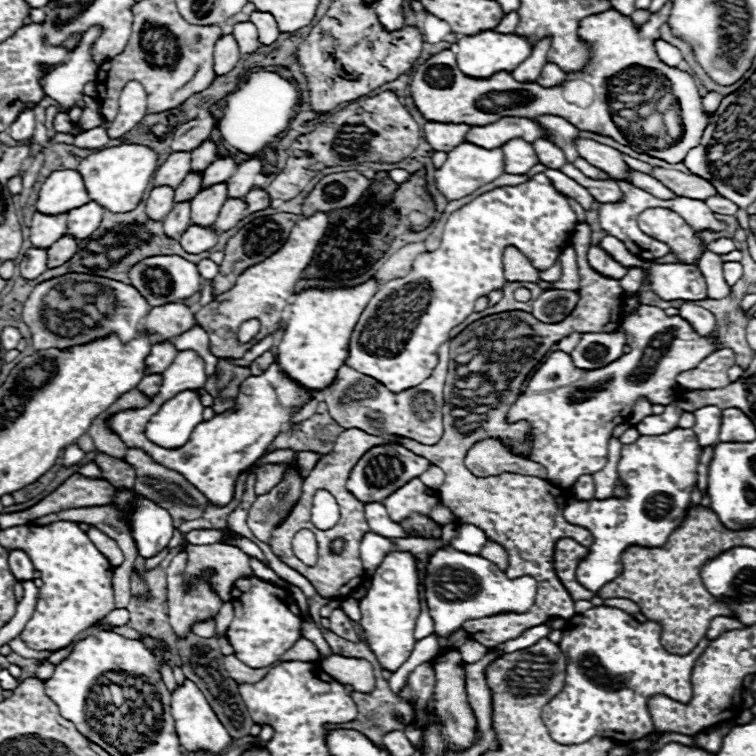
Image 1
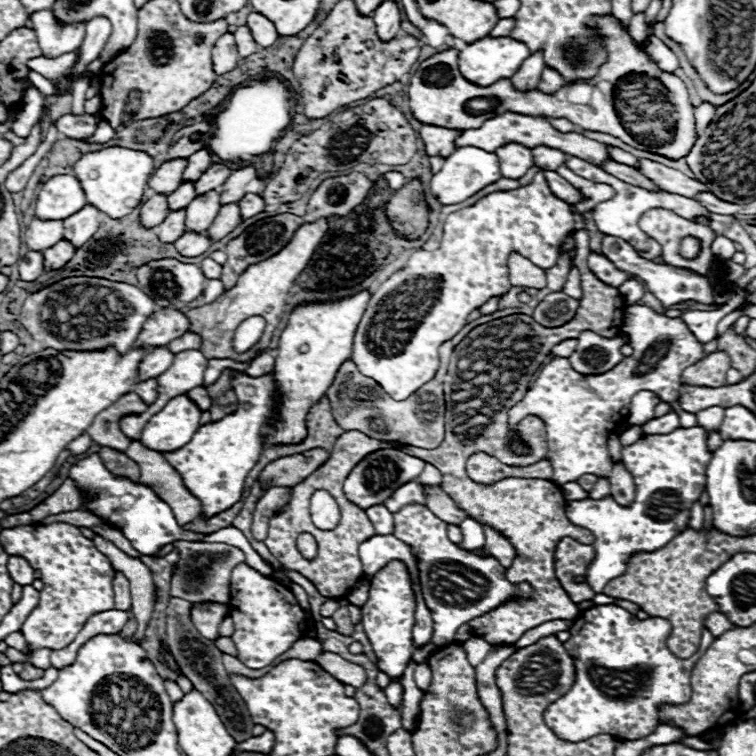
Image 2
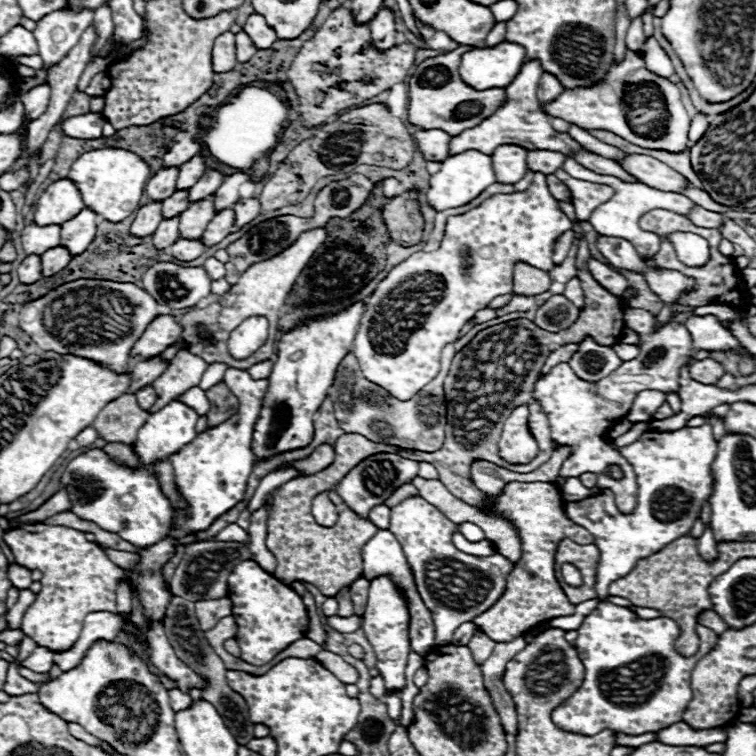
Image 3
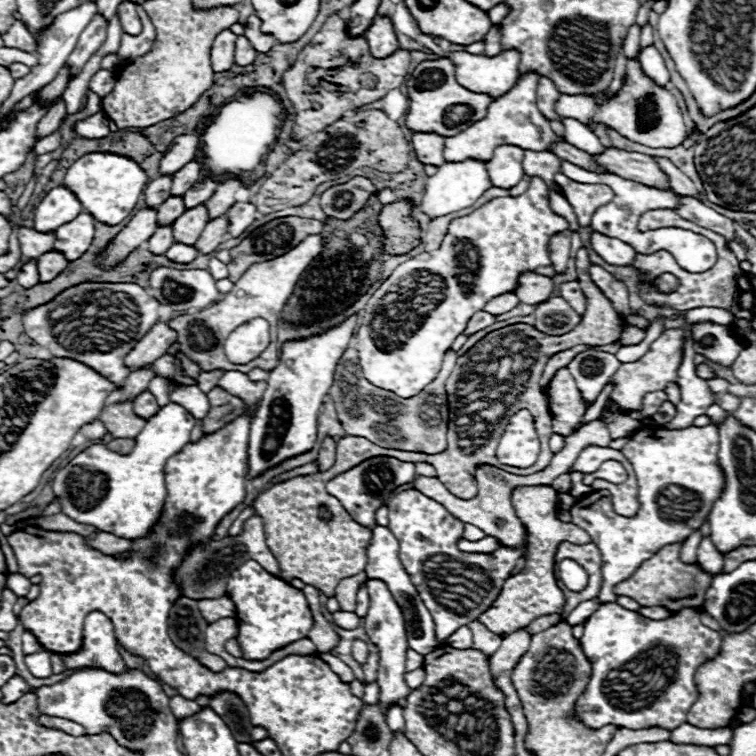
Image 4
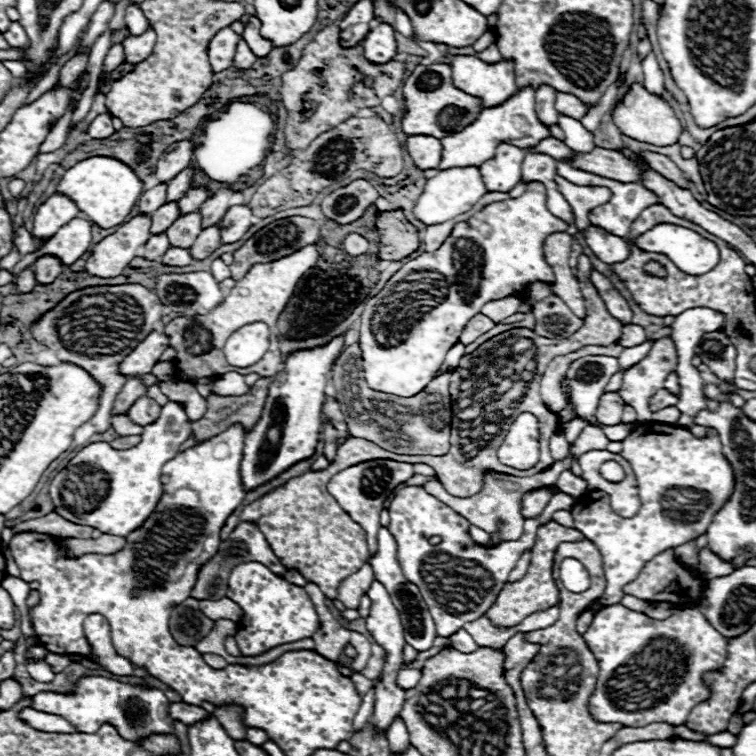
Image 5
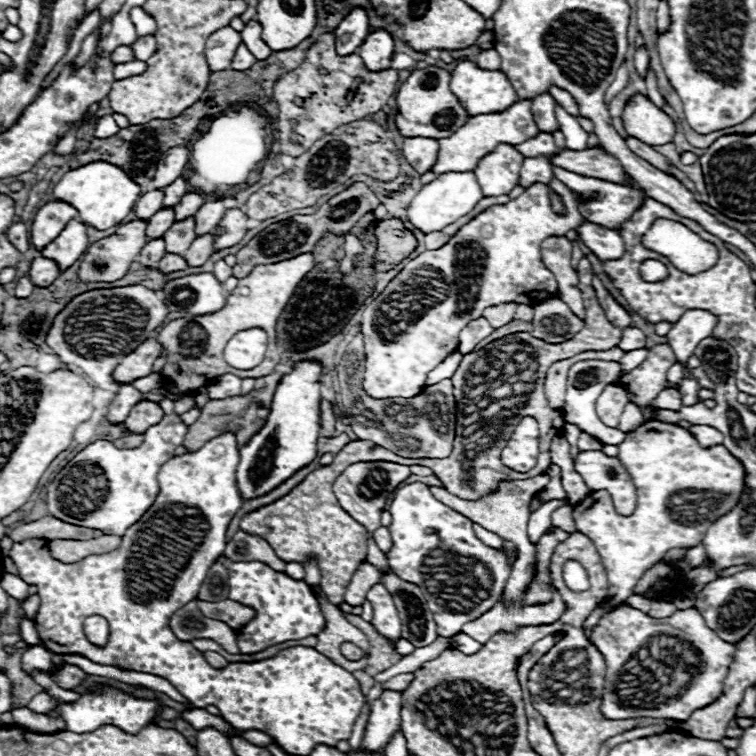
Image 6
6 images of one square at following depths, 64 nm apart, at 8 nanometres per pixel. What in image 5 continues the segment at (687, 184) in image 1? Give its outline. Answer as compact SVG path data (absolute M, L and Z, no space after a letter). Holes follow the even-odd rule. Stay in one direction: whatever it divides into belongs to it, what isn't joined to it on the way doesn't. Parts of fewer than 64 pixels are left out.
M594 148L588 154L576 154L574 160L570 160L572 166L594 172L598 176L622 180L622 182L640 182L640 164L634 164L630 158L626 158L620 150L606 150L606 148Z

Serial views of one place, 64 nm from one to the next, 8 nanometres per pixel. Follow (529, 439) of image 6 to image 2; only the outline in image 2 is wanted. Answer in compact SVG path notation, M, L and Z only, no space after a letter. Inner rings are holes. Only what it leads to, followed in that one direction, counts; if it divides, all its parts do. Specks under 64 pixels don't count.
M626 306L622 332L628 334L634 352L626 356L616 368L600 376L584 376L570 366L568 358L552 358L542 366L536 380L528 388L524 400L509 410L508 425L511 429L509 448L518 455L525 454L523 443L514 438L515 426L526 416L534 414L544 422L548 454L546 460L552 462L552 482L562 486L566 482L576 482L582 474L608 476L612 496L618 504L632 504L634 482L632 476L622 468L622 464L612 464L608 454L608 436L624 424L628 418L632 396L650 390L662 402L678 400L678 378L684 368L696 364L704 358L704 346L688 330L682 318L668 318L654 312L648 306Z

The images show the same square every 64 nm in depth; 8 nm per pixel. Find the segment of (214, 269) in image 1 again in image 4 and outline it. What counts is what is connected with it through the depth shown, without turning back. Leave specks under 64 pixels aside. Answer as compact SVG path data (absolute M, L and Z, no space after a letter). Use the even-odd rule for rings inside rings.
M212 258L210 262L208 262L208 272L212 274L212 278L214 280L222 280L222 278L228 278L228 270L226 270L226 264L222 264L220 260L216 260L216 258Z

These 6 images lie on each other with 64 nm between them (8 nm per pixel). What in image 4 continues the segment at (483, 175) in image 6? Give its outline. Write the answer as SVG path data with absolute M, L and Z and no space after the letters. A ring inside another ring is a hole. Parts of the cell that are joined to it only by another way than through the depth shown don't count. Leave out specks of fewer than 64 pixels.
M508 144L498 146L494 150L494 156L486 162L486 170L490 174L492 186L498 186L498 188L516 186L520 182L520 178L524 176L522 160L524 160L522 148L508 146Z

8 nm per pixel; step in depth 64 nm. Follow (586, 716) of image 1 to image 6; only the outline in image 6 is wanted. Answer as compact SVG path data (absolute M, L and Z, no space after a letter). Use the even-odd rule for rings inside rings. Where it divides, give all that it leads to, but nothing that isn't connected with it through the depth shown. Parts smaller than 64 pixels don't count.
M628 606L612 608L598 620L590 640L606 660L600 712L608 720L688 720L694 710L720 696L722 680L734 656L734 646L720 640L696 608L676 610L668 618L650 618Z

